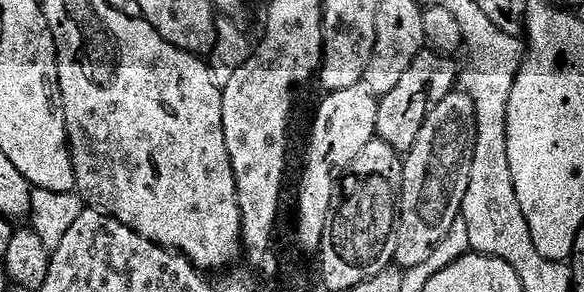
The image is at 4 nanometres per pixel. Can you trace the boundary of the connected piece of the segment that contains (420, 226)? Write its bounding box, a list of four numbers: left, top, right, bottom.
[395,91,476,271]

